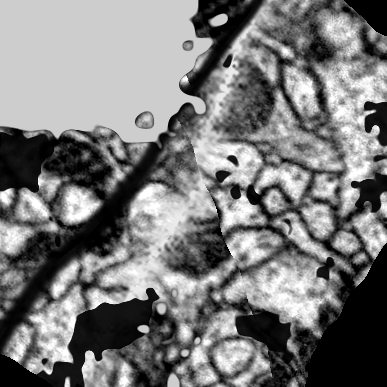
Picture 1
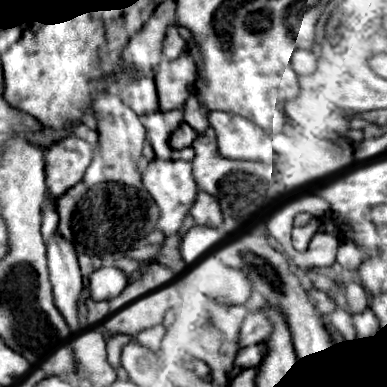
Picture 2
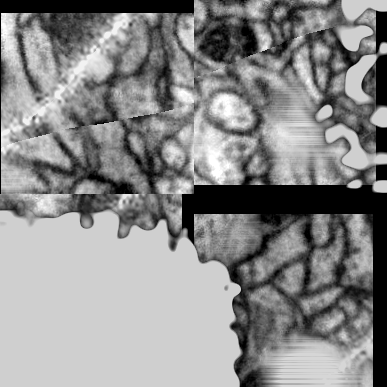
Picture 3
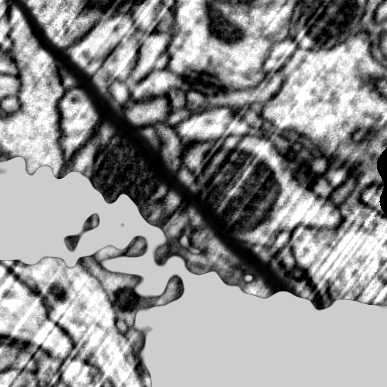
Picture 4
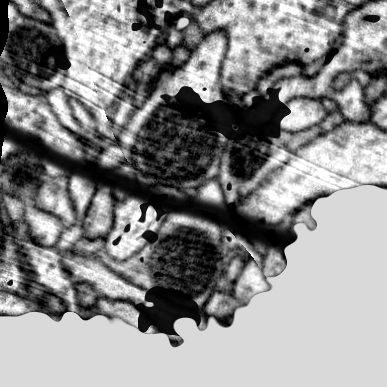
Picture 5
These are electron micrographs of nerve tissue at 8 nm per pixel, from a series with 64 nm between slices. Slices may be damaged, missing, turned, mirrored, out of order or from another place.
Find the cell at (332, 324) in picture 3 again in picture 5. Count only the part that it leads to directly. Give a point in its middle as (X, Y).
(99, 220)

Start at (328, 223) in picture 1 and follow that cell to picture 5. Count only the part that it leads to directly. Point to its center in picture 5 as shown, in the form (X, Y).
(52, 195)

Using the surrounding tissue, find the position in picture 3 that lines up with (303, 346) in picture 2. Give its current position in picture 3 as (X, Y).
(317, 172)

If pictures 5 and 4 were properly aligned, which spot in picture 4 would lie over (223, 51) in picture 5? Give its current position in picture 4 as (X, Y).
(324, 227)

